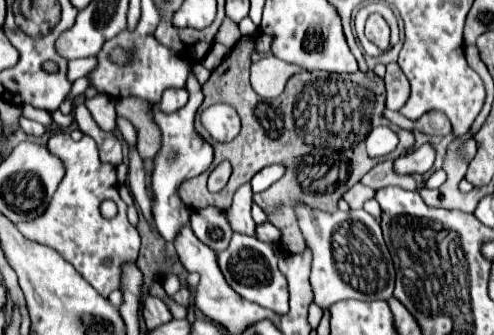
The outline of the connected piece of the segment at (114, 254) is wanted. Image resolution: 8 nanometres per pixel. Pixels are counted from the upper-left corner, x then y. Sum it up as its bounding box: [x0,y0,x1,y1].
[17,133,141,297]

